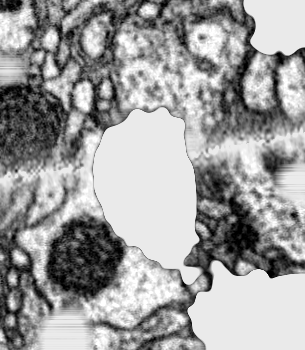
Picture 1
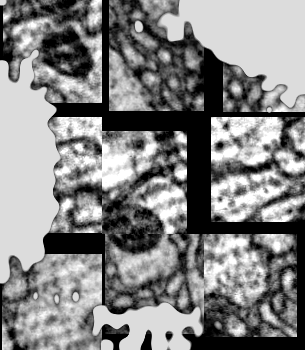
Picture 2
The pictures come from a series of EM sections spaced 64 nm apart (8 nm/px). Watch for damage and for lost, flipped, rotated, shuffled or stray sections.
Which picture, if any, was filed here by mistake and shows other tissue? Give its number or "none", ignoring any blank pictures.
none

